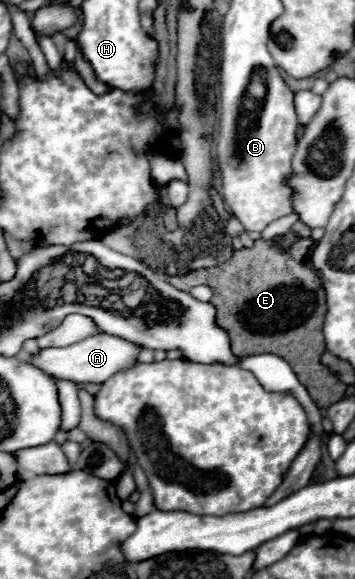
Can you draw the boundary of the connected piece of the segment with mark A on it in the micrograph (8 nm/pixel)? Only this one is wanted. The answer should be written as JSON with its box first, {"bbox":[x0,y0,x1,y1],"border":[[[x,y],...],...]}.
{"bbox":[28,334,142,384],"border":[[[94,334],[82,342],[76,342],[66,348],[46,348],[38,356],[28,358],[28,360],[32,364],[36,364],[40,370],[44,370],[46,374],[50,374],[52,378],[66,378],[66,380],[72,380],[78,384],[86,384],[86,382],[106,382],[116,372],[130,370],[132,366],[138,364],[140,352],[142,352],[140,344],[134,344],[120,336]]]}

